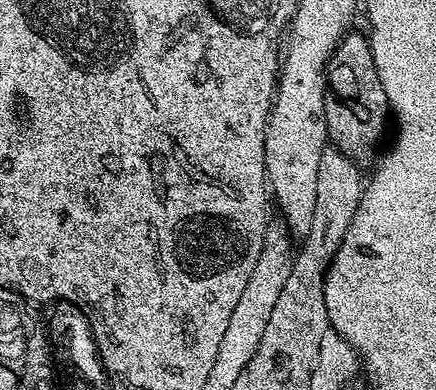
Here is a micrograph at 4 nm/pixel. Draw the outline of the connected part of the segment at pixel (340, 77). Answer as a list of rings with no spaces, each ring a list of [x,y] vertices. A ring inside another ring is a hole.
[[[357,29],[342,36],[326,63],[326,89],[320,108],[326,118],[326,137],[329,146],[336,148],[353,163],[373,164],[379,154],[378,142],[386,131],[386,115],[391,114],[390,102],[380,85],[376,61],[372,57],[370,40]],[[375,154],[375,155],[374,155]]]

